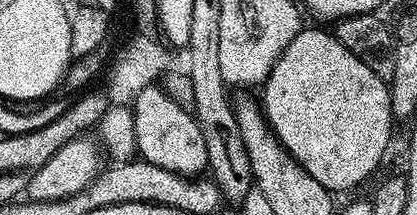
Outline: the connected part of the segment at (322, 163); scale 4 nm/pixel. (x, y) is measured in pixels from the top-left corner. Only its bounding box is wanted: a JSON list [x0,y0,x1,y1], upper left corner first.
[262,29,392,193]

